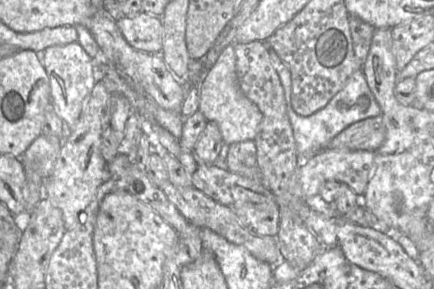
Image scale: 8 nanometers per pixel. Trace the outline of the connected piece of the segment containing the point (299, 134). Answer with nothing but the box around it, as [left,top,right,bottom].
[268,47,381,160]

